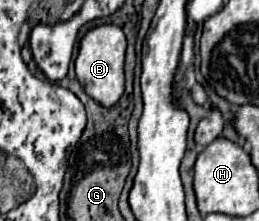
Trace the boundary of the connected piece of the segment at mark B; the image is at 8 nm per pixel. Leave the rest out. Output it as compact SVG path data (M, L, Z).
M102 25L90 29L80 41L80 51L76 57L76 77L82 83L84 91L106 109L114 107L124 93L124 55L126 37L118 25Z

